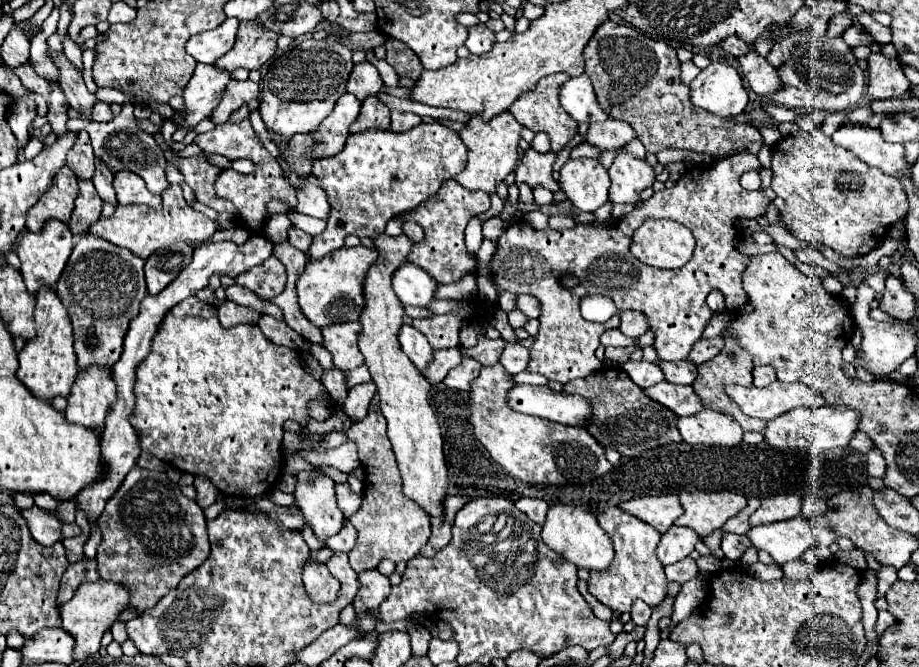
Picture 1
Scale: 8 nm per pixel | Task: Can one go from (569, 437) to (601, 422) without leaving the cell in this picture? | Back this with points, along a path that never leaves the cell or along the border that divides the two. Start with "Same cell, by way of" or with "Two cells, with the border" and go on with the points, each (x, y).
Two cells, with the border (586, 428), (587, 432), (589, 432), (589, 434), (593, 438), (595, 438), (595, 440), (597, 440), (597, 442), (599, 442), (599, 444), (604, 448)

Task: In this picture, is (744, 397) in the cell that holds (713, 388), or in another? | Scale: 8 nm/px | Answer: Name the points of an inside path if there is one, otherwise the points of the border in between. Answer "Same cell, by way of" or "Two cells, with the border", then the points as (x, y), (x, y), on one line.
Two cells, with the border (753, 385), (749, 387), (728, 385), (723, 390), (727, 396), (731, 397), (731, 400), (735, 401), (735, 404), (745, 416), (767, 421)

